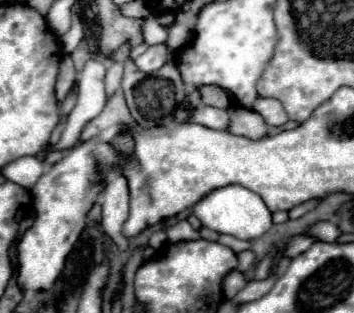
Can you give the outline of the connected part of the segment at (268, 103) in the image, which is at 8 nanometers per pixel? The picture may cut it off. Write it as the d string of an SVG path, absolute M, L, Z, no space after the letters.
M257 97L255 103L253 103L253 111L257 111L265 119L265 123L273 125L273 127L279 127L279 125L289 121L285 109L281 107L281 101L277 101L277 99Z

